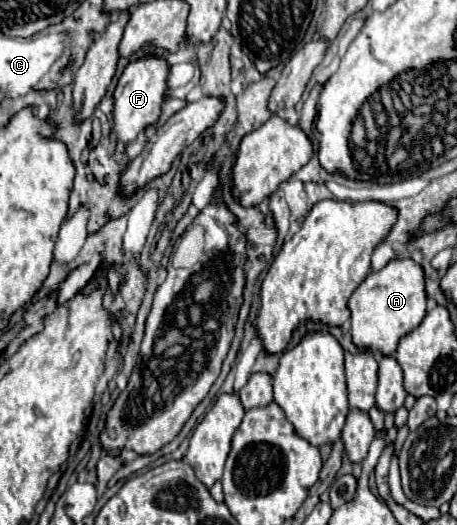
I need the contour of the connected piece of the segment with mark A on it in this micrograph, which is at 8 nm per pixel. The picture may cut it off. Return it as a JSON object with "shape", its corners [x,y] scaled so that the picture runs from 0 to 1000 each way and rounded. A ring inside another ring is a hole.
{"shape":[[[860,491],[847,507],[812,518],[772,556],[764,571],[768,587],[768,636],[786,663],[807,663],[812,670],[860,674],[869,651],[908,629],[934,594],[930,560],[930,518],[921,503],[899,491]]]}

